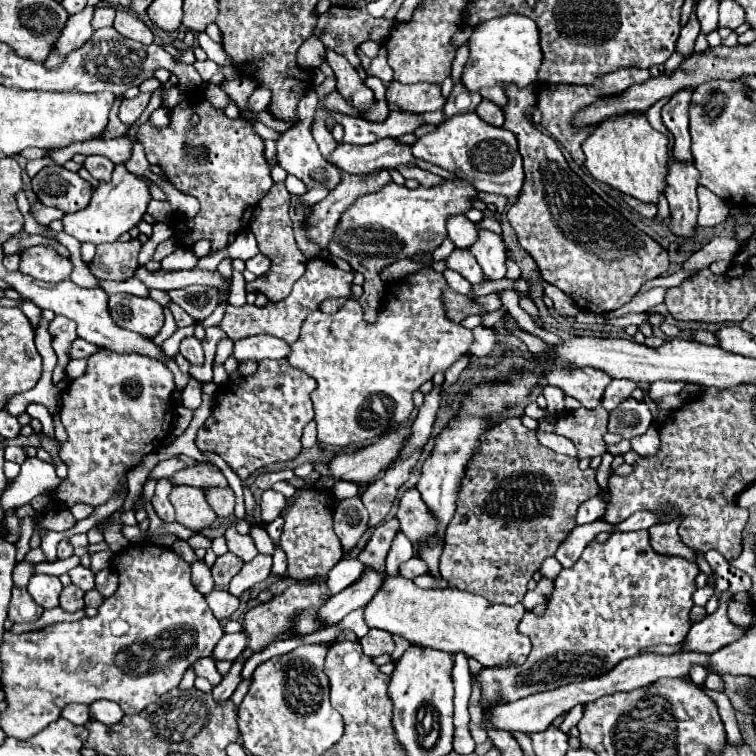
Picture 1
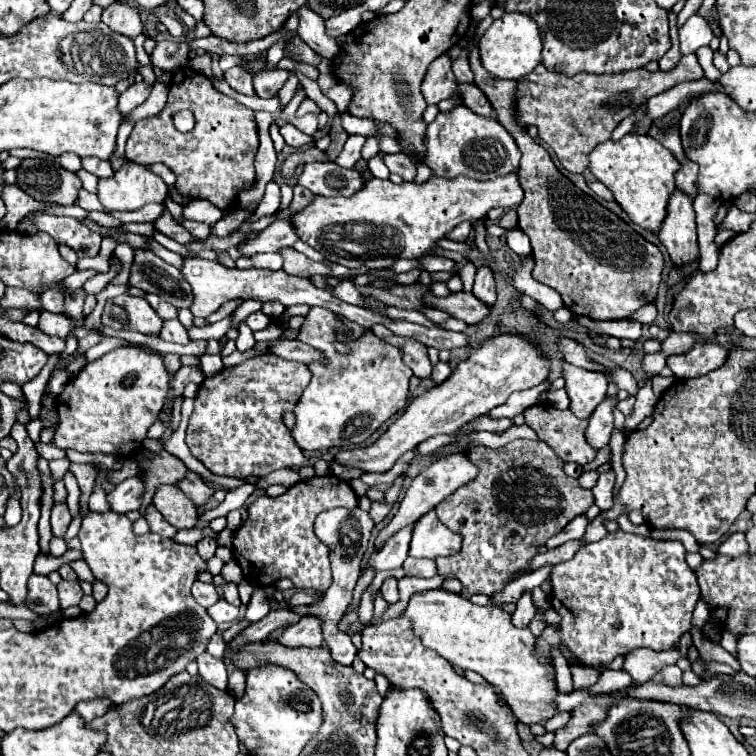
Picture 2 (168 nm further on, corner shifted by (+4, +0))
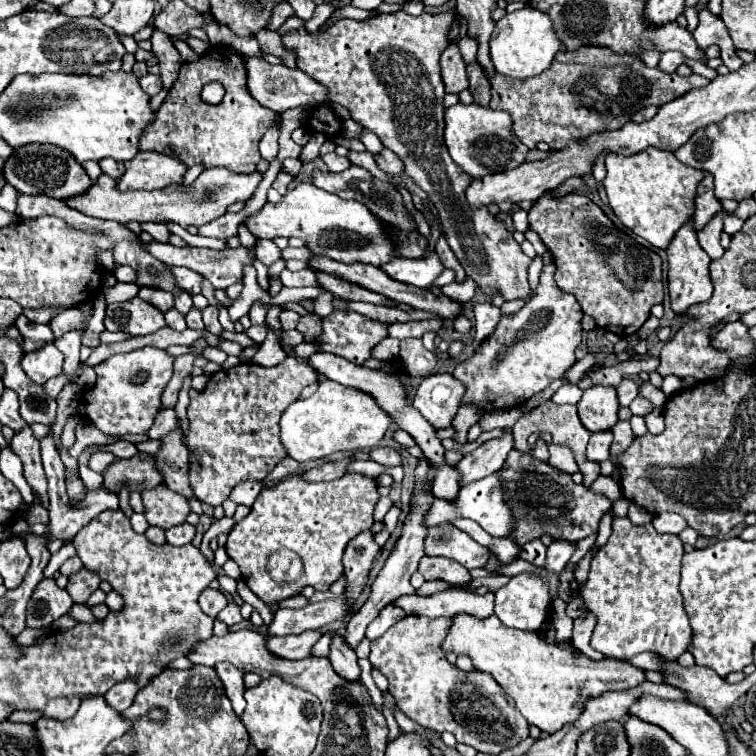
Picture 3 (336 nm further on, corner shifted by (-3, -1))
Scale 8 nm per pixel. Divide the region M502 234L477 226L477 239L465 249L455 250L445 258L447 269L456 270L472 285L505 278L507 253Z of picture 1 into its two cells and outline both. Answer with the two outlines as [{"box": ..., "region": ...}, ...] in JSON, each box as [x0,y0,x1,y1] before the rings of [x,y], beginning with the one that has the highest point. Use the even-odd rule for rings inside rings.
[{"box":[465,226,507,280],"region":[[[477,226],[477,239],[471,246],[465,247],[475,256],[478,265],[490,280],[505,278],[507,274],[507,253],[502,234]]]},{"box":[445,249,488,285],"region":[[[465,249],[455,250],[445,258],[447,269],[456,270],[457,273],[462,274],[463,278],[466,278],[472,285],[482,284],[488,282],[488,277],[485,277],[484,272],[481,270],[481,266],[474,255],[468,253]]]}]

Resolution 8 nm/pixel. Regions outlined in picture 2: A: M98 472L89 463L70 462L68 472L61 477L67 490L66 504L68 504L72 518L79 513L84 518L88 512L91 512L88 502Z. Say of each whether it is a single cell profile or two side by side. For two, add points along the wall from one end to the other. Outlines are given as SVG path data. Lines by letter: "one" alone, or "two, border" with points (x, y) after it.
A: two, border (68, 471), (74, 476), (79, 487), (79, 512)

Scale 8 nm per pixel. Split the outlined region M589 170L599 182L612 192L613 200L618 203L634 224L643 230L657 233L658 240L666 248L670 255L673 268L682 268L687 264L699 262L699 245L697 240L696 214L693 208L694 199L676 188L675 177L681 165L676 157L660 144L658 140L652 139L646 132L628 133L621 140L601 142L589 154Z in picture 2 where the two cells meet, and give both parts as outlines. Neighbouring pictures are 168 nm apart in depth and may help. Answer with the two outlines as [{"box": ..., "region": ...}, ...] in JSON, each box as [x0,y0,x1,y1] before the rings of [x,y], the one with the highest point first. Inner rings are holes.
[{"box":[589,131,681,233],"region":[[[644,131],[628,133],[616,142],[608,139],[595,146],[589,154],[589,170],[612,192],[613,200],[634,224],[652,233],[660,231],[670,196],[677,190],[677,171],[681,170],[681,165],[668,148]]]},{"box":[657,189,699,268],"region":[[[677,189],[670,196],[666,219],[657,232],[658,240],[670,255],[673,268],[699,262],[694,199]]]}]

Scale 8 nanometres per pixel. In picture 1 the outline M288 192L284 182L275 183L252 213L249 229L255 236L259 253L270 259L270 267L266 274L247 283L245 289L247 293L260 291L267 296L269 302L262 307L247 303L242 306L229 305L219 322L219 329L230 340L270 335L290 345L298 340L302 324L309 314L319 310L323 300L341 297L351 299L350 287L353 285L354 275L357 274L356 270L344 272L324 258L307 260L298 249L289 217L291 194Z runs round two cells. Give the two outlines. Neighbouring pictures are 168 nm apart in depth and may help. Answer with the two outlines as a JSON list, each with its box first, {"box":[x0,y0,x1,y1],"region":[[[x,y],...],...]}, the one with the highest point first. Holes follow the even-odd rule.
[{"box":[247,182,307,302],"region":[[[284,182],[275,183],[268,194],[261,198],[252,213],[249,229],[254,234],[259,253],[270,259],[268,272],[263,276],[257,276],[253,282],[247,283],[247,293],[257,292],[265,294],[268,301],[279,302],[290,295],[292,286],[300,276],[303,276],[307,265],[307,259],[295,242],[292,222],[289,217],[289,204],[291,194],[286,190]]]},{"box":[219,257,357,345],"region":[[[316,257],[307,260],[303,276],[294,282],[287,298],[279,300],[279,302],[269,301],[266,306],[262,307],[247,303],[242,306],[229,305],[219,322],[219,329],[233,341],[254,335],[270,335],[280,338],[290,345],[298,340],[302,324],[309,314],[319,310],[323,300],[341,297],[351,299],[350,287],[353,285],[352,280],[355,274],[357,274],[356,270],[344,272],[344,270],[336,268],[328,259]]]}]

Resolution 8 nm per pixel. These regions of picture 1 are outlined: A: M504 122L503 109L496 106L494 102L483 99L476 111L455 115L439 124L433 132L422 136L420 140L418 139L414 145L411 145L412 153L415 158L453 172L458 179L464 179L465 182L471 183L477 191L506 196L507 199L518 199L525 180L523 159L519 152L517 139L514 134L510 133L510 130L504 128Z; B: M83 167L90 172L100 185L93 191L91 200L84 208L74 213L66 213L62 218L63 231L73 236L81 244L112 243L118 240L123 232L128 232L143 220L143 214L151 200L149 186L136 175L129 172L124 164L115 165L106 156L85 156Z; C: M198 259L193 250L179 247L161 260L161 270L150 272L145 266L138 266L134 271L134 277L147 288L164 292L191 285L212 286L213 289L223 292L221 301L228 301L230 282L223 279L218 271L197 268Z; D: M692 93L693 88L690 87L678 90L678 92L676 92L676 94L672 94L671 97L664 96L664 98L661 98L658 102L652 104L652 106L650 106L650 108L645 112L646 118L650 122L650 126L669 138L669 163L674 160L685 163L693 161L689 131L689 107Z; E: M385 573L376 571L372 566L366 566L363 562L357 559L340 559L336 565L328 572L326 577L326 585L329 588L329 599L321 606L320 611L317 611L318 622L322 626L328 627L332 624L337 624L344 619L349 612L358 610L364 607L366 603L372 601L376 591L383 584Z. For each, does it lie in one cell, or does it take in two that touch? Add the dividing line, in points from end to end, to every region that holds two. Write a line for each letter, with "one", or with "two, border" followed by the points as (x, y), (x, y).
A: two, border (475, 111), (487, 123), (503, 127)
B: two, border (115, 165), (109, 180), (100, 183)
C: two, border (195, 267), (174, 270), (161, 269)
D: two, border (670, 97), (661, 107), (660, 114), (663, 125), (673, 136), (672, 154), (674, 159)
E: two, border (366, 566), (356, 581), (330, 596)

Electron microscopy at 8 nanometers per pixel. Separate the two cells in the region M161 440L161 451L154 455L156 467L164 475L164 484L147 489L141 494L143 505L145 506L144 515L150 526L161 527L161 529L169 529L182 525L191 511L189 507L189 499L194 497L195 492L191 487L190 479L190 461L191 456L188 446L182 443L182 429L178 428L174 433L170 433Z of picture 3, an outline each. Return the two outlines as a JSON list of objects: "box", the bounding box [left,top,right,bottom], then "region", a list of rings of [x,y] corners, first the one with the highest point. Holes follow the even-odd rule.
[{"box":[154,428,195,499],"region":[[[178,428],[160,440],[161,451],[154,455],[154,458],[156,467],[164,475],[164,485],[167,485],[171,491],[191,499],[195,495],[189,481],[191,452],[188,446],[182,443],[182,429]]]},{"box":[140,484,192,530],"region":[[[161,484],[140,494],[145,506],[144,515],[150,526],[163,530],[176,527],[185,523],[192,513],[189,499],[171,491],[167,485]]]}]

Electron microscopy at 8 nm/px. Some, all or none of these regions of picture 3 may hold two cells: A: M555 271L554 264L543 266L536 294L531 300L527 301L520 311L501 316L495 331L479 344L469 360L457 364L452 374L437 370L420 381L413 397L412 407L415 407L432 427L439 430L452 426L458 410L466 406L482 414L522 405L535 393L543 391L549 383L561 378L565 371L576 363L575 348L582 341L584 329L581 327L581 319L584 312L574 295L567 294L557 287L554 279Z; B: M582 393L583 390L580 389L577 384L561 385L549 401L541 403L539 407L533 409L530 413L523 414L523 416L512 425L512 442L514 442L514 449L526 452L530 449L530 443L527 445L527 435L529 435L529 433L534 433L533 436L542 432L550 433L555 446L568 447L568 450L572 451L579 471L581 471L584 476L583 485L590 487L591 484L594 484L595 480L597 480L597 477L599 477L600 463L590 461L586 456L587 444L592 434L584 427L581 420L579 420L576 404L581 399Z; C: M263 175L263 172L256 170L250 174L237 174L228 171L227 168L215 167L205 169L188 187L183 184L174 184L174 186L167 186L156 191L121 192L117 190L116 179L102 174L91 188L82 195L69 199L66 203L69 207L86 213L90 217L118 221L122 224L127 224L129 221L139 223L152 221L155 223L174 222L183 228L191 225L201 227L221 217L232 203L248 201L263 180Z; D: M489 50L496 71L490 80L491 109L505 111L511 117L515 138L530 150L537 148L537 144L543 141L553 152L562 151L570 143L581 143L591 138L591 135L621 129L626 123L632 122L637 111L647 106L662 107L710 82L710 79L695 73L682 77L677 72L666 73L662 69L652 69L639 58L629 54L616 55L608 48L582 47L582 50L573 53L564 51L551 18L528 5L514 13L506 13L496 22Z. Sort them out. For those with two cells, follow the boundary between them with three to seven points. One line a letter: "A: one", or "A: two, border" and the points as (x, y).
A: two, border (452, 373), (463, 386), (462, 397), (459, 401), (462, 407)
B: two, border (551, 400), (558, 404), (569, 403), (575, 405)
C: one
D: two, border (561, 50), (554, 55), (548, 67), (535, 76), (518, 78), (499, 72), (496, 73)

